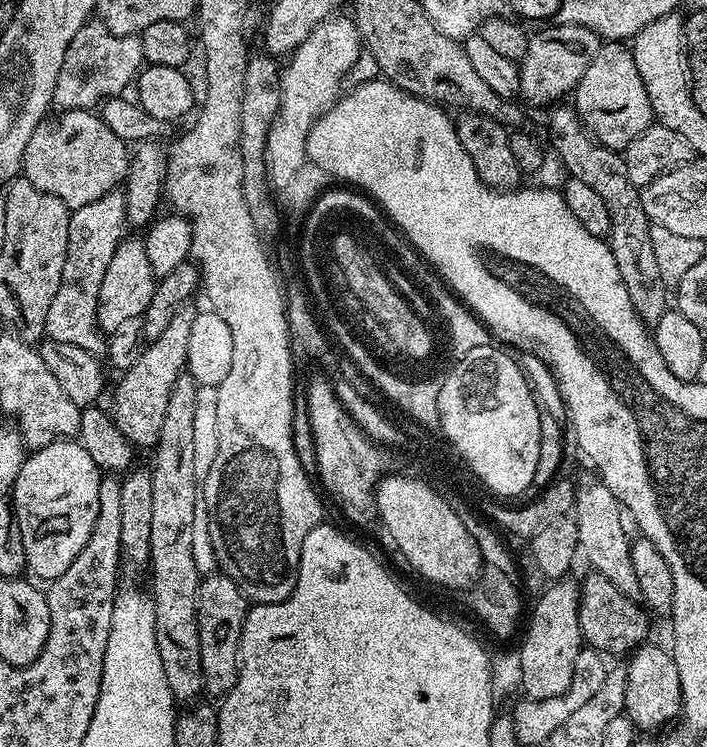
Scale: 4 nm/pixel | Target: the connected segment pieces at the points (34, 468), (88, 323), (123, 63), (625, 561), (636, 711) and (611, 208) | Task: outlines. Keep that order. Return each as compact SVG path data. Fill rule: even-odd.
M72 438L56 440L45 448L35 449L27 457L22 470L18 470L18 478L10 489L12 512L22 534L22 546L28 559L27 571L33 572L37 581L51 582L66 574L66 570L70 570L70 562L74 562L82 546L86 546L94 530L94 518L98 514L98 486L101 475L94 458L90 458L84 447Z
M120 190L107 192L98 198L98 202L90 202L90 206L71 209L66 266L62 266L62 282L58 282L58 294L54 294L50 310L46 310L44 336L47 339L70 342L70 346L78 346L97 358L107 353L108 341L105 333L101 332L96 317L98 290L102 290L102 278L106 275L106 266L110 266L110 258L114 258L114 250L118 250L120 241L125 239L125 212L126 202L123 191Z
M89 22L84 25L78 34L66 46L66 58L62 58L62 70L58 70L58 82L54 86L53 105L57 109L69 112L70 110L92 110L109 96L119 96L125 91L124 87L131 85L140 74L140 69L145 67L146 61L142 54L142 42L139 36L119 36L110 34L103 24Z
M603 482L596 484L580 484L576 489L576 507L574 519L578 526L578 542L580 552L588 559L588 568L602 574L602 578L610 578L622 594L633 598L639 597L638 574L634 574L632 565L632 546L630 535L624 529L626 516L622 511L621 501L616 499L613 492ZM621 512L621 513L620 513Z
M645 642L627 657L626 702L624 711L640 730L660 730L663 724L671 725L683 708L682 682L678 682L678 666L667 647L659 648Z
M561 102L551 109L548 116L548 136L552 139L552 148L560 155L567 175L587 182L602 197L606 211L610 214L610 234L608 248L614 254L614 262L618 265L618 274L622 274L622 286L626 286L626 294L630 294L630 302L634 302L634 310L638 318L649 326L654 326L662 318L662 314L670 311L670 288L662 282L662 274L658 271L658 261L654 255L654 245L650 243L652 223L648 220L646 210L642 210L640 201L641 189L626 178L626 162L623 155L615 148L599 144L588 129L585 128L575 107Z

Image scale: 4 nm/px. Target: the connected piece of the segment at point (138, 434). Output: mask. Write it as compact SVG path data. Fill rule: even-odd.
M181 306L170 318L170 326L158 334L158 338L151 341L141 351L138 362L130 366L123 373L120 385L116 388L116 397L112 400L110 415L118 430L137 449L155 449L158 436L162 430L162 422L166 419L166 406L170 402L170 390L174 386L177 376L185 371L188 362L188 347L192 324L196 321L197 313L191 312L191 307Z

